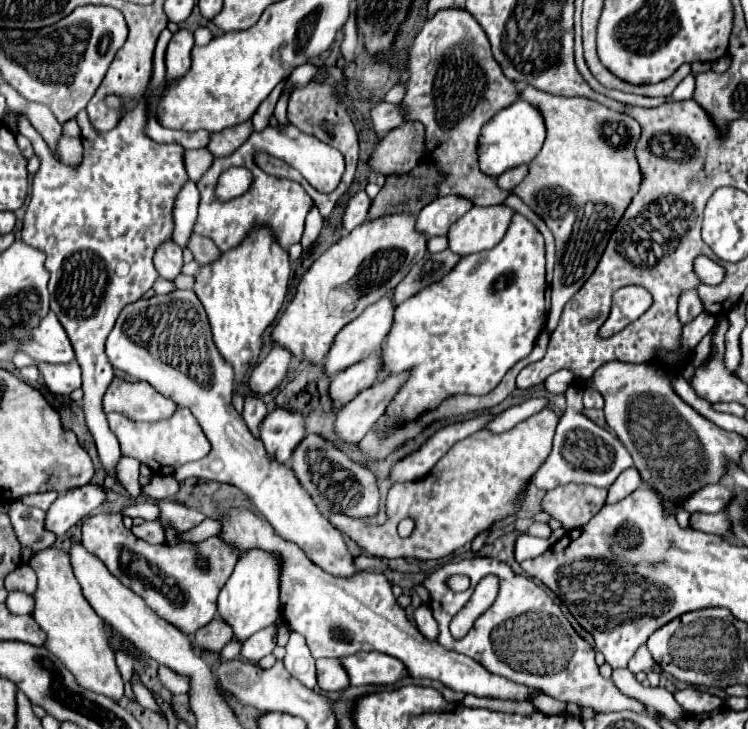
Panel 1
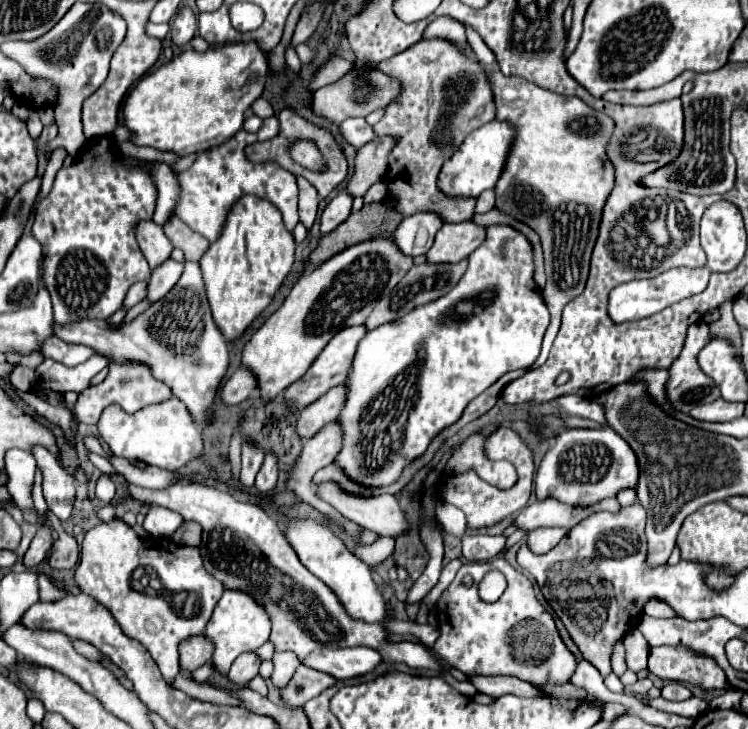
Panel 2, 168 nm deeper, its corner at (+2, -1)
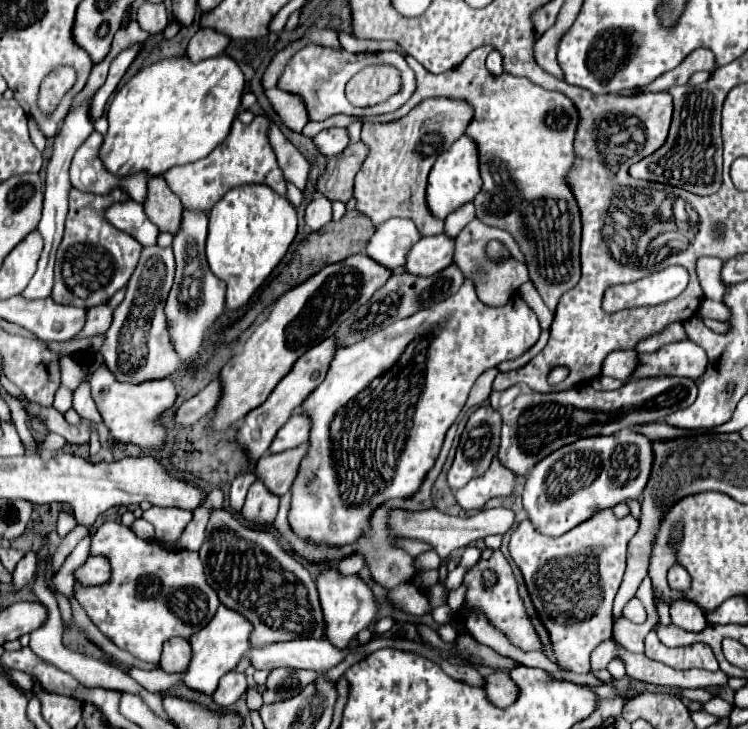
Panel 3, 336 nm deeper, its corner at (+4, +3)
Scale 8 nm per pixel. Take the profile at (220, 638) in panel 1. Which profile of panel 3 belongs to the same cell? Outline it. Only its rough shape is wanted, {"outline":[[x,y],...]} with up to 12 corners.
{"outline":[[183,637],[165,641],[159,667],[183,673],[191,649]]}

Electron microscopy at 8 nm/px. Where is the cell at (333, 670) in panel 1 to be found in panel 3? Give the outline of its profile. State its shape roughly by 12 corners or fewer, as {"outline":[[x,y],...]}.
{"outline":[[273,669],[263,703],[295,697],[315,673]]}

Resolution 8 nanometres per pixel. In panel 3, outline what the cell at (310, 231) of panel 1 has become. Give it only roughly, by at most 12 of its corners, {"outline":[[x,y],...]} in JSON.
{"outline":[[269,125],[269,145],[285,179],[303,191],[309,175],[307,159]]}

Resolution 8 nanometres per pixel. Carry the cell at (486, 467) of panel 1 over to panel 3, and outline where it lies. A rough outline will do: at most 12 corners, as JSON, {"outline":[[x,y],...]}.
{"outline":[[499,459],[483,477],[455,493],[463,509],[481,509],[507,497],[515,477]]}

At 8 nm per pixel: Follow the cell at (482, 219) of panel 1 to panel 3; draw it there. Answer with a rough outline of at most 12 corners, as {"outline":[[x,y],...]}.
{"outline":[[421,237],[405,273],[431,277],[449,267],[453,239]]}

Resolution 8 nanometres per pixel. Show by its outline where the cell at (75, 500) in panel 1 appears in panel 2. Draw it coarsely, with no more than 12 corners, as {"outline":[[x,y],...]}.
{"outline":[[37,529],[23,563],[39,565],[51,549],[51,529]]}

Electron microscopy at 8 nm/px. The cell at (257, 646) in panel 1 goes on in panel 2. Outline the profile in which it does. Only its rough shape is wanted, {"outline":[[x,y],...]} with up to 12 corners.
{"outline":[[255,651],[235,659],[229,679],[247,685],[259,673],[261,659]]}

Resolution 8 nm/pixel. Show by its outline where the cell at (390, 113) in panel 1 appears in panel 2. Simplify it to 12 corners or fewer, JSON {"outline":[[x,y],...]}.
{"outline":[[363,117],[345,119],[341,133],[357,149],[377,137]]}

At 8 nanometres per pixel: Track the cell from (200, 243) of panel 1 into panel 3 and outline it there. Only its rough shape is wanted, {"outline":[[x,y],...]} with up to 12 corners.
{"outline":[[163,177],[147,179],[143,209],[159,231],[177,233],[181,199]]}

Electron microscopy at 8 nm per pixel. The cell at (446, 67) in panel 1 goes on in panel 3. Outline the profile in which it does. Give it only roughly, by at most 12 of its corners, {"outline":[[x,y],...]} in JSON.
{"outline":[[445,97],[399,121],[363,123],[369,147],[353,183],[373,225],[443,221],[425,203],[427,175],[473,111]]}

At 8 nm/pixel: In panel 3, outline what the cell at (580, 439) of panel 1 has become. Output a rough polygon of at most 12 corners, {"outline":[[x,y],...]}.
{"outline":[[585,437],[535,465],[523,507],[559,537],[641,501],[653,445]]}

